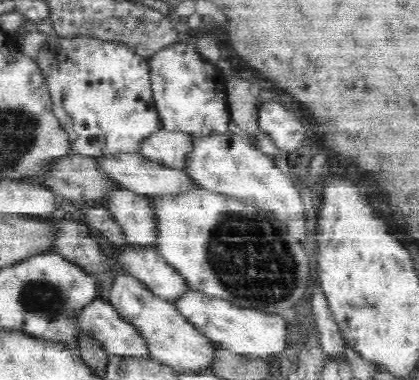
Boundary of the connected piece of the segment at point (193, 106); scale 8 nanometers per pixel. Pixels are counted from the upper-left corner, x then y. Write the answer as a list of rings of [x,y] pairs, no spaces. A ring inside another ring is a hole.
[[[190,39],[168,46],[148,61],[155,102],[165,130],[192,132],[198,138],[229,132],[226,75],[204,60]]]

